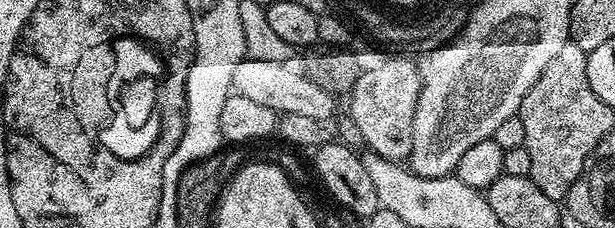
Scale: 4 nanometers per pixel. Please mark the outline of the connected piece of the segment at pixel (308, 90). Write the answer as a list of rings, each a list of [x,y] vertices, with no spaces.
[[[244,57],[237,69],[233,69],[232,92],[257,105],[265,105],[265,109],[273,109],[276,116],[297,113],[304,117],[313,117],[322,123],[334,120],[336,96],[325,93],[321,85],[313,85],[313,81],[309,81],[309,77],[298,66],[291,66],[290,62],[257,61]]]

